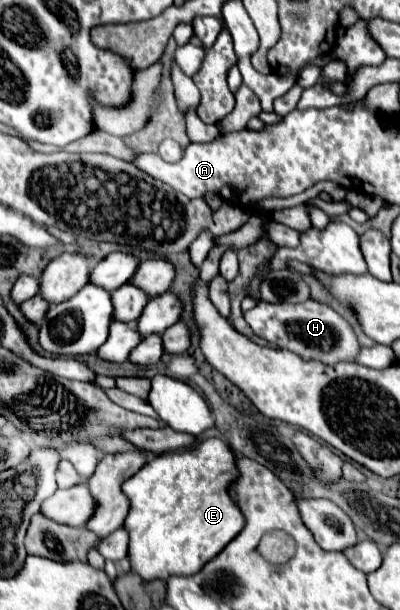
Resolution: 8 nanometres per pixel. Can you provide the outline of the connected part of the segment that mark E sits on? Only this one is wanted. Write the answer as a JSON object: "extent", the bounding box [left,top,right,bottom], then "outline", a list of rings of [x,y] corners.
{"extent":[124,439,244,583],"outline":[[[206,439],[194,449],[162,453],[152,457],[136,475],[132,475],[124,483],[124,495],[128,495],[130,511],[124,521],[124,529],[128,531],[128,559],[132,571],[140,575],[146,583],[152,579],[168,581],[172,575],[194,575],[204,563],[212,561],[244,527],[244,517],[236,503],[228,495],[228,483],[236,479],[232,449],[220,439]]]}

